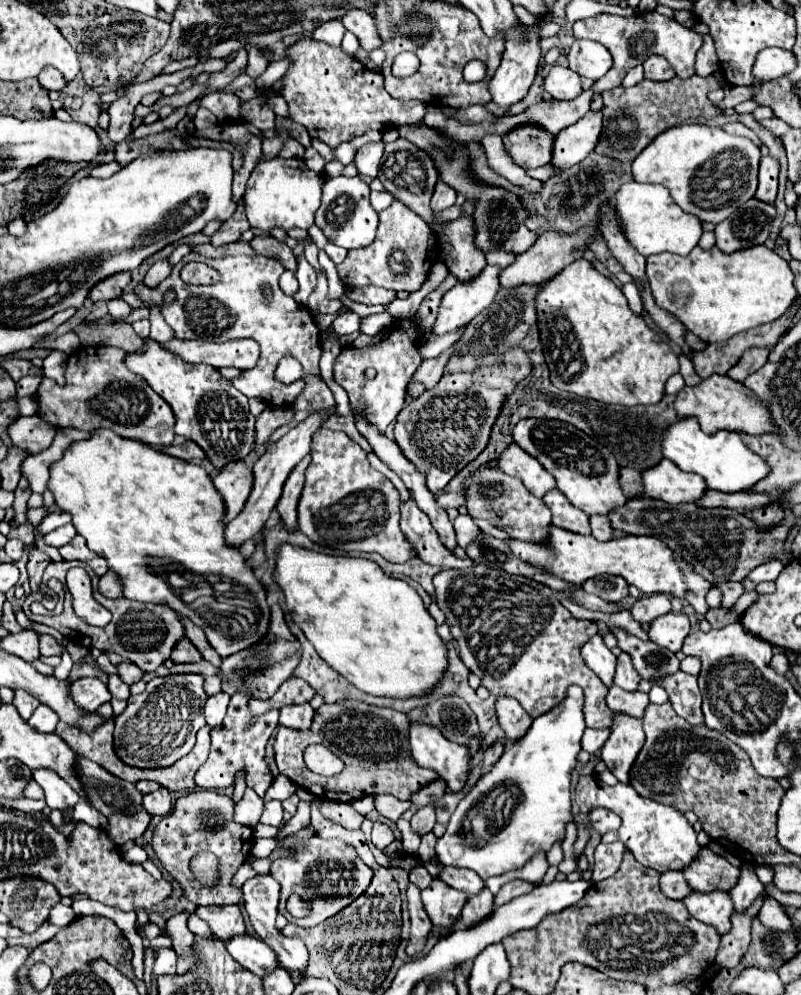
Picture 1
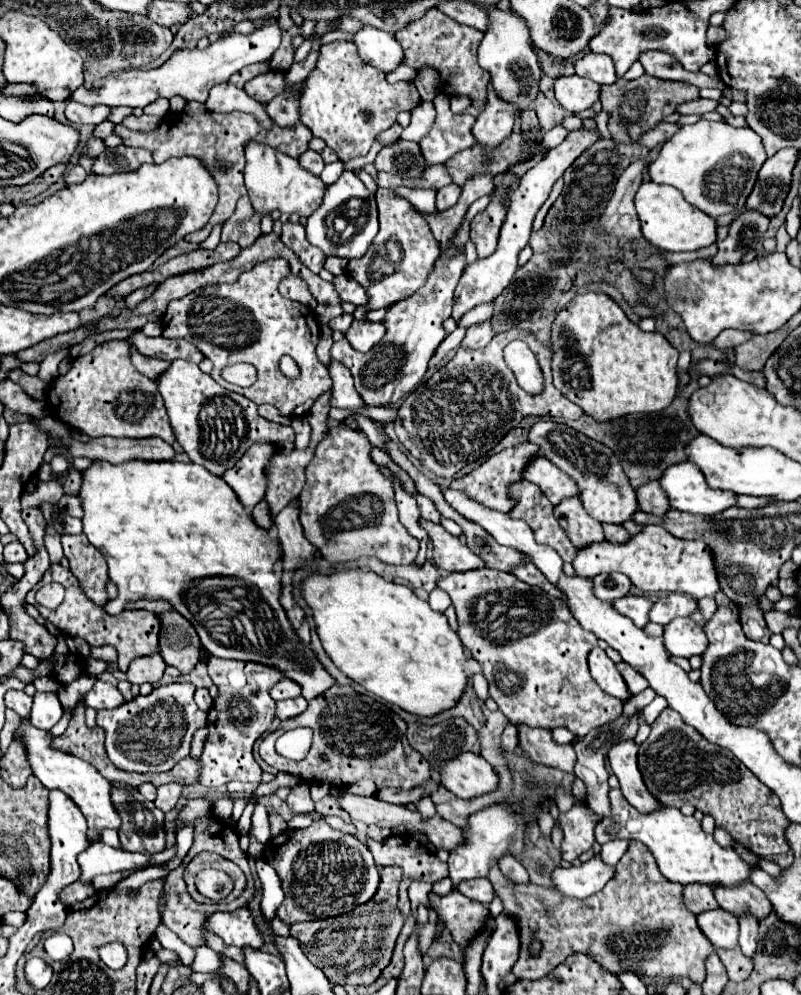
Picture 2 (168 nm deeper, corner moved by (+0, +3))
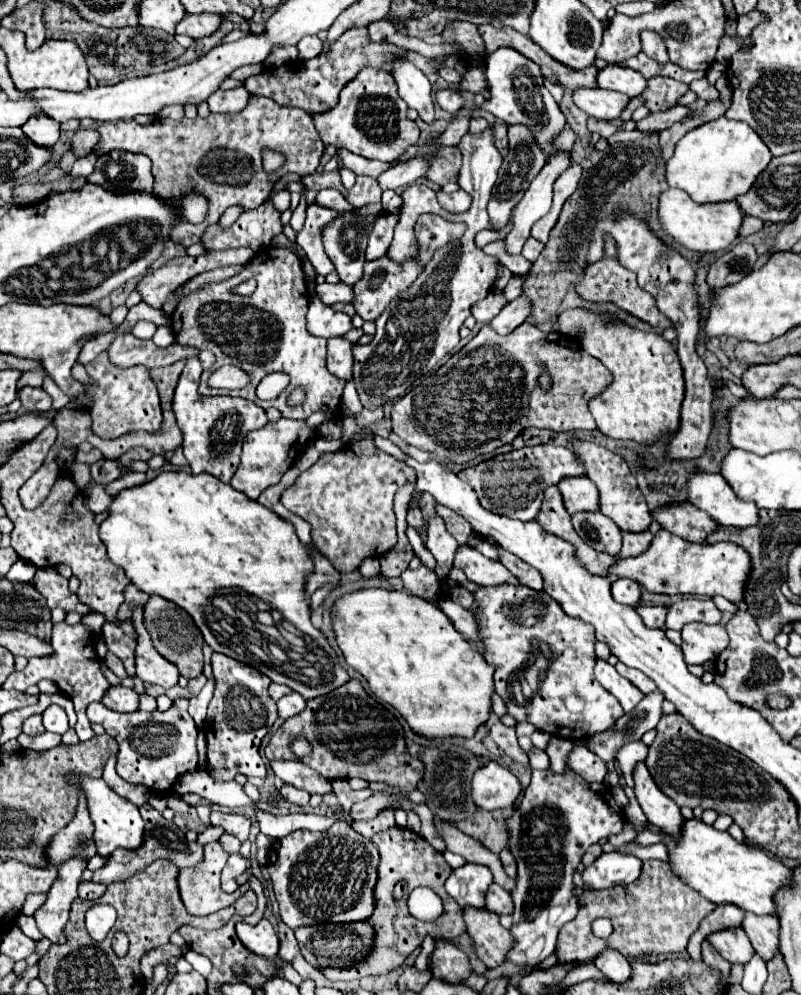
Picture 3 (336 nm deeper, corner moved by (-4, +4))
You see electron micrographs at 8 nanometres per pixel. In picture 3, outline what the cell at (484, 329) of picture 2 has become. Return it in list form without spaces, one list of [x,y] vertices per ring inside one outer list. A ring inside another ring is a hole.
[[[521,295],[515,301],[511,301],[505,309],[501,309],[501,313],[489,325],[499,335],[507,335],[515,327],[519,327],[529,315],[531,315],[531,303],[529,303],[529,299],[525,299],[525,295]]]

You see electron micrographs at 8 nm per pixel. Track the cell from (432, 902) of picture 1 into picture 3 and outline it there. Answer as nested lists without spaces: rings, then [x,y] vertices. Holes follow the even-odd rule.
[[[465,909],[463,917],[467,923],[467,933],[477,947],[479,959],[489,969],[499,967],[505,961],[505,955],[513,949],[511,931],[503,929],[499,917],[487,909]]]

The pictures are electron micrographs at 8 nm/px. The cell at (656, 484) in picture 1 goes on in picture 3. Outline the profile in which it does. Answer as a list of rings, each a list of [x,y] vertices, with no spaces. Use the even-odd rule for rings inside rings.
[[[695,473],[687,483],[689,501],[709,513],[725,527],[753,527],[759,521],[759,507],[753,501],[739,501],[729,483],[717,473]]]

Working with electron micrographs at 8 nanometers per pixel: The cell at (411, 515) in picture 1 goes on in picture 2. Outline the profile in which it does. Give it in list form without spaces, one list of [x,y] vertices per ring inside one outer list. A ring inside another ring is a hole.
[[[421,518],[421,528],[425,528],[431,538],[433,560],[437,568],[447,572],[467,572],[485,566],[485,562],[477,554],[463,546],[459,538],[451,536],[443,526],[435,526],[433,522]]]

